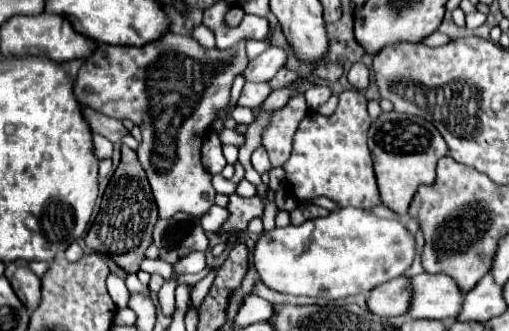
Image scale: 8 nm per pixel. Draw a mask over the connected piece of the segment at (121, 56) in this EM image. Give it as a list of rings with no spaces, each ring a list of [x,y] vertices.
[[[167,31],[161,39],[151,41],[143,47],[115,47],[97,43],[93,53],[81,65],[75,83],[75,95],[79,103],[107,117],[115,117],[121,121],[131,119],[133,123],[141,125],[143,141],[137,149],[137,155],[143,169],[147,171],[147,179],[159,207],[159,217],[171,217],[179,211],[197,217],[215,205],[217,193],[211,185],[211,173],[207,173],[201,163],[201,145],[211,129],[215,113],[219,109],[225,109],[231,101],[233,79],[247,67],[245,45],[247,39],[241,39],[237,45],[223,51],[217,47],[207,49],[199,45],[191,35],[177,35],[173,31]]]

